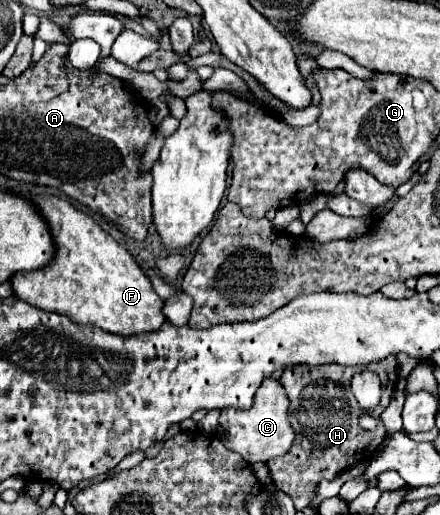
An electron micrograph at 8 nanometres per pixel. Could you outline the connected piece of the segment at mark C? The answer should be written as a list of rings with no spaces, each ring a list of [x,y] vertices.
[[[266,378],[258,388],[250,410],[222,410],[220,432],[216,432],[216,436],[228,450],[238,452],[250,464],[284,456],[294,442],[294,430],[288,422],[288,396],[284,386],[274,378]]]

